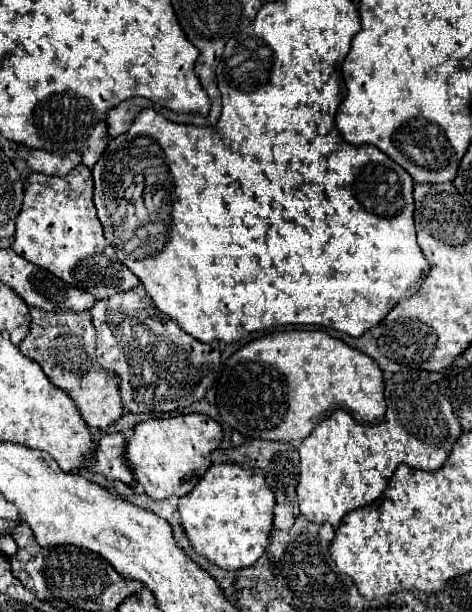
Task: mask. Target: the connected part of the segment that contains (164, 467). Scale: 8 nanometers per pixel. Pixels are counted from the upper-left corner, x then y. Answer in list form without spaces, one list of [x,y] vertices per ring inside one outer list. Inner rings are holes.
[[[190,413],[190,415],[172,417],[172,419],[148,419],[134,427],[134,437],[128,439],[128,445],[126,445],[126,461],[130,463],[134,477],[138,479],[138,485],[144,489],[148,497],[152,499],[168,499],[172,495],[182,497],[190,493],[198,485],[198,481],[206,475],[208,467],[212,465],[210,453],[220,447],[222,439],[224,439],[222,427],[208,415]]]

